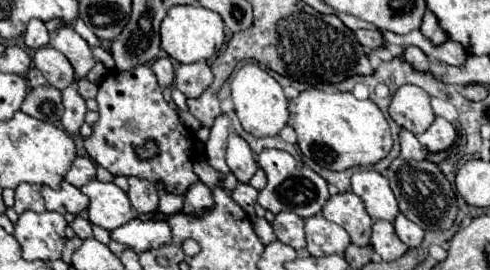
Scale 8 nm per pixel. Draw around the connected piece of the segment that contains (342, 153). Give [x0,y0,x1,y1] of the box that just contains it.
[289,75,393,170]

